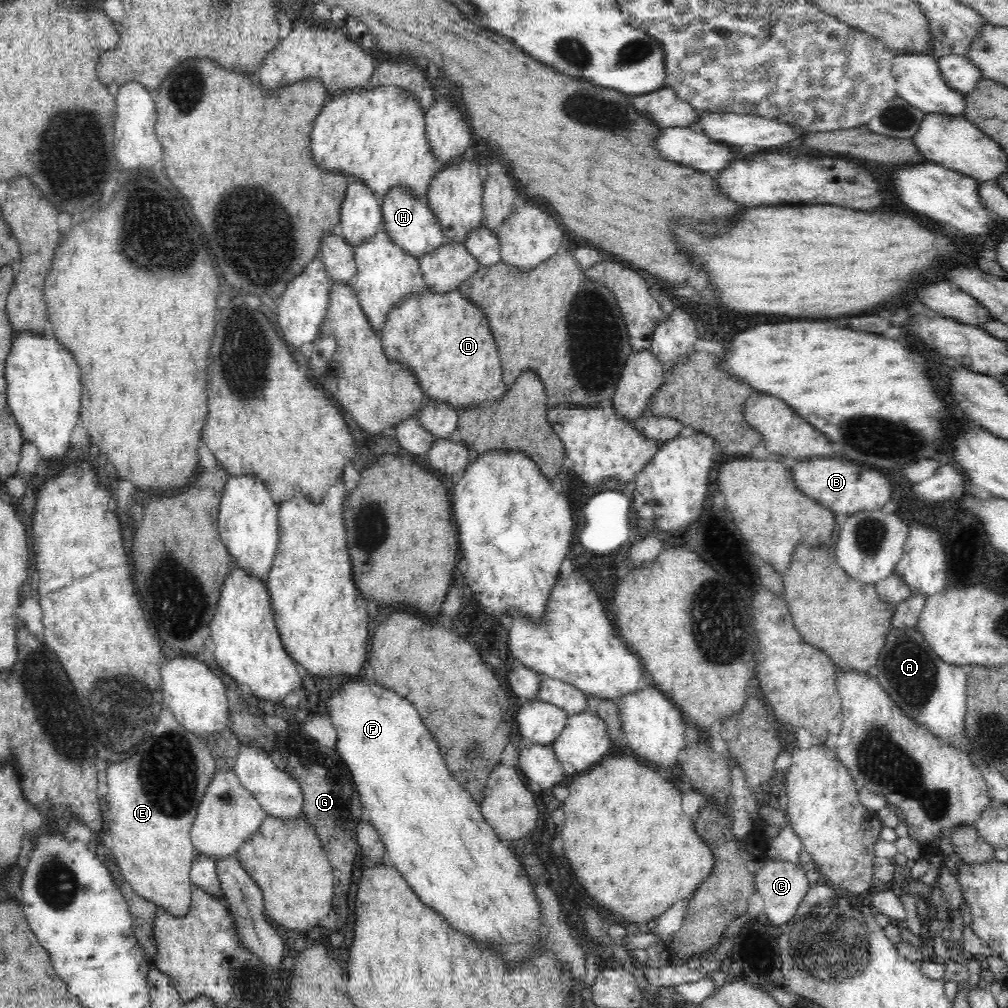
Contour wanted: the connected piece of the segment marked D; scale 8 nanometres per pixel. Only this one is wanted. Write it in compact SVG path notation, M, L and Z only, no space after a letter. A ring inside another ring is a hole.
M430 289L421 290L411 297L404 297L389 313L386 326L382 329L381 345L390 362L400 362L417 379L418 387L426 399L450 404L456 411L462 412L467 406L482 405L488 401L500 401L506 392L502 383L501 363L494 344L493 334L489 330L485 312L459 290L449 293L434 293Z

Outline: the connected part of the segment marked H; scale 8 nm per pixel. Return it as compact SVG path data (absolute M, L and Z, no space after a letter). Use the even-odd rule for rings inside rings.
M395 186L390 189L383 197L381 205L381 215L383 228L392 237L394 244L409 253L416 259L422 258L422 255L437 249L444 242L446 237L442 234L442 229L437 221L437 216L430 211L425 200L420 200L413 196L405 186Z

